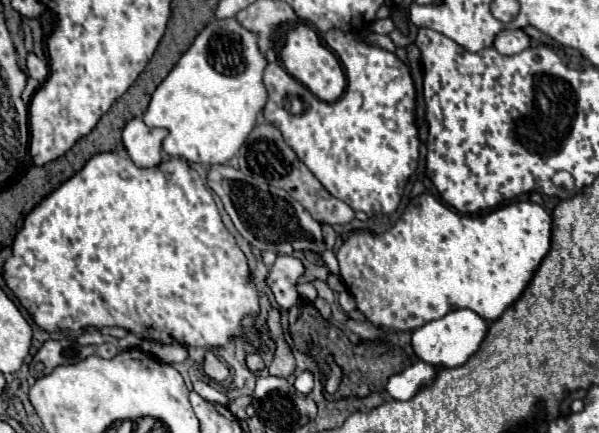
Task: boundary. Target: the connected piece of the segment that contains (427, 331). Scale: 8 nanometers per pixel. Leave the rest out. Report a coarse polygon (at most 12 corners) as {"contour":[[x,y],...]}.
{"contour":[[452,310],[412,332],[434,368],[468,362],[486,336],[472,310]]}

